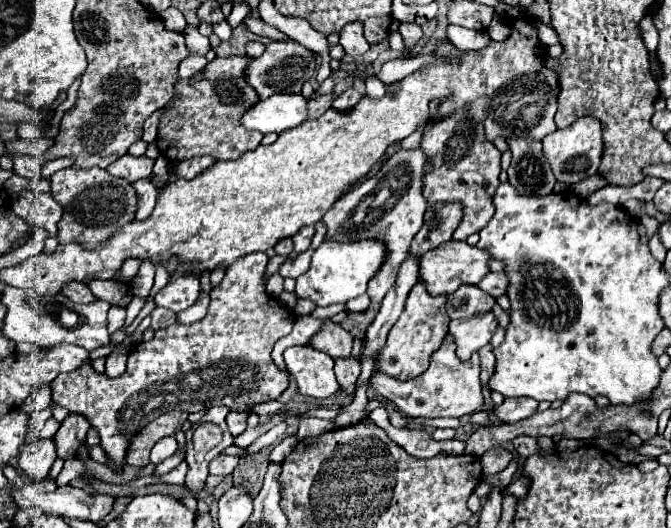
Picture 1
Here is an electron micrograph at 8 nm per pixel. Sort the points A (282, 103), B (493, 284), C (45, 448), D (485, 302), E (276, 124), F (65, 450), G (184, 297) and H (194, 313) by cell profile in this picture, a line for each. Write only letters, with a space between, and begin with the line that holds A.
A E
B
C
D
F
G
H

